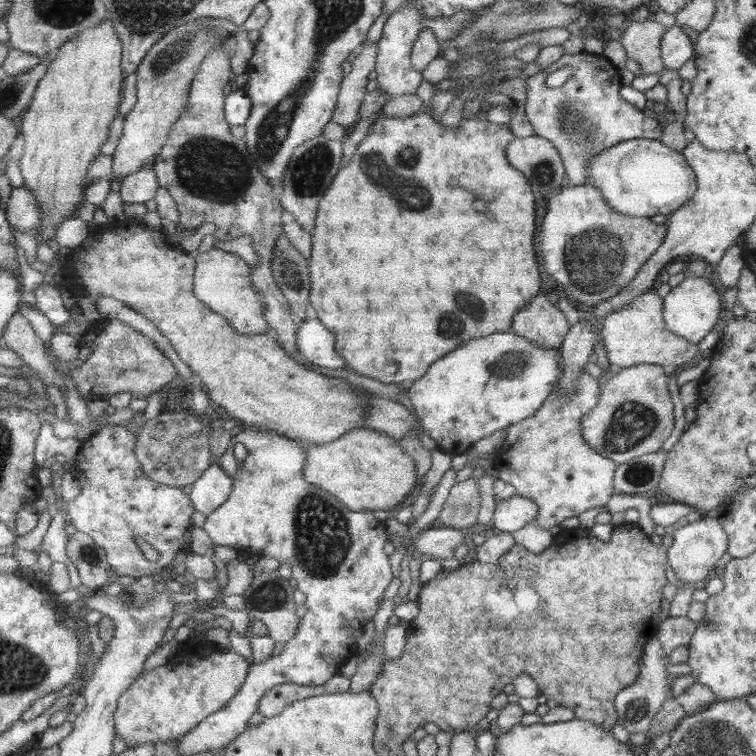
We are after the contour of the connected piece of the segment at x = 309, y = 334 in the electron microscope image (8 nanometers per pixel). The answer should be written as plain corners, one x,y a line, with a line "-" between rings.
307,318
304,322
298,324
298,351
306,357
312,364
329,369
347,368
346,361
342,355
338,355
334,344
336,338
334,334
320,324
320,320

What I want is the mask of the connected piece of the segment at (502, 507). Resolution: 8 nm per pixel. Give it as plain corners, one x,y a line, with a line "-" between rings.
513,495
508,499
498,499
494,509
493,528
502,532
514,532
524,525
535,522
538,506
534,500

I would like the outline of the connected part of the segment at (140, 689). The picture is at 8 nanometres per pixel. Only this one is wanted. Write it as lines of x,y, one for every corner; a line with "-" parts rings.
198,650
196,654
198,658
204,658
202,665
198,658
192,658
191,664
182,662
180,658
178,666
178,662
167,663
146,670
120,695
113,717
114,729
128,749
146,742
157,744
181,739
202,720
226,706
240,690
250,666
244,657
231,650
218,650
208,656

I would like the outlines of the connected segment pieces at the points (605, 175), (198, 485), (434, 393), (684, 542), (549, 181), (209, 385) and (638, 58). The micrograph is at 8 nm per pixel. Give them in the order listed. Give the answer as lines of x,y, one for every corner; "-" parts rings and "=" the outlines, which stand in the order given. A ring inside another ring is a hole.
659,139
624,140
600,151
587,161
587,180
616,212
649,218
655,214
669,216
697,189
696,176
683,155
=
218,460
211,461
206,471
192,484
189,494
196,512
208,516
224,504
233,489
233,482
=
512,332
494,333
492,336
484,336
484,338
476,338
476,340
468,340
462,348
458,348
458,350
454,350
454,352
448,352
446,356
443,356
441,359
432,363
420,379
411,381
411,385
407,390
409,392
408,396
413,404
416,416
420,420
421,427
426,433
428,433
430,438
433,438
437,442
438,449
450,456
462,454
466,451
468,452
474,443
481,438
490,436
496,430
505,429
506,427
509,427
510,424
520,422
526,417
532,416
540,408
540,405
544,403
546,397
550,395
552,385
554,385
557,380
559,370
563,369
560,368
558,362
556,362
556,353
558,353
558,349
556,348
540,348
540,346
532,344
532,342
527,338
524,338
524,336
=
702,514
701,517
689,522
673,532
672,545
667,548
669,566
681,582
696,584
706,582
708,572
714,569
725,552
728,552
728,536
718,524
718,518
=
537,135
515,138
506,147
505,154
508,163
526,176
536,196
550,198
564,187
562,160
548,140
=
130,220
114,221
104,230
98,226
91,231
85,242
73,249
70,264
74,272
70,280
84,285
82,296
96,303
102,296
111,296
124,302
130,310
140,312
148,318
168,340
180,360
190,368
193,375
207,392
209,398
218,403
230,417
247,428
268,427
280,435
285,435
301,444
324,444
345,435
352,428
364,427
366,403
364,394
354,384
342,378
328,378
312,369
306,369
292,360
283,350
278,340
266,333
244,336
227,320
210,310
193,293
195,259
180,247
173,250
168,246
164,232
154,232
145,224
=
650,17
644,21
633,20
619,33
626,56
635,60
644,74
658,74
665,68
660,48
664,31
666,26

